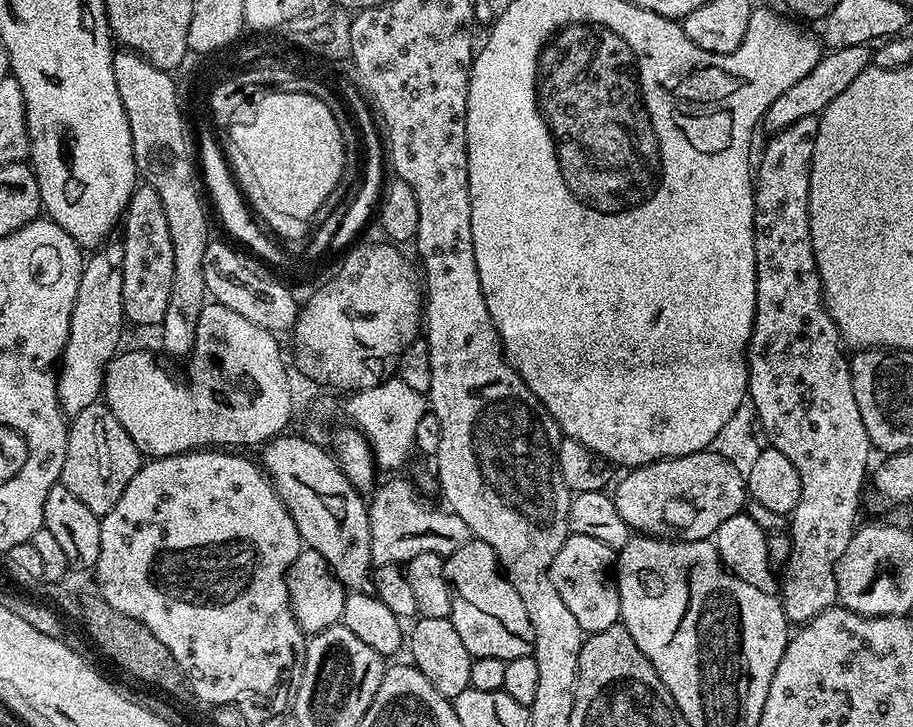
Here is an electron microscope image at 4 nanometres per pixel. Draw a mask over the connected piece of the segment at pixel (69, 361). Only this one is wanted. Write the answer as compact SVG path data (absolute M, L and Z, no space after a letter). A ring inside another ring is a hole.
M120 242L112 243L105 243L85 259L82 278L78 282L78 298L74 298L74 314L70 316L70 334L56 377L60 409L68 418L77 416L86 410L86 406L101 399L105 372L117 355L120 339L126 329L122 302L124 245Z

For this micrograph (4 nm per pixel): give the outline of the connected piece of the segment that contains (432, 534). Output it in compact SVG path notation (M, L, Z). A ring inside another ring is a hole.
M388 480L371 493L368 504L370 518L370 554L373 565L407 565L409 560L418 558L418 554L436 552L447 558L470 539L466 522L458 514L443 507L431 508L420 497L420 492L408 480Z

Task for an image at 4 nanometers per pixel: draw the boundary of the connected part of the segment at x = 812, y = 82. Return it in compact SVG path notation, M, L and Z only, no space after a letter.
M867 44L825 51L814 66L814 70L806 74L806 78L794 82L790 90L778 94L778 98L770 102L762 121L763 131L775 134L786 130L786 126L798 122L798 118L806 118L823 112L826 106L830 106L830 102L834 102L834 98L838 98L838 94L842 94L842 90L846 90L846 86L850 86L850 82L854 82L854 78L858 78L858 74L867 70L872 64L872 54L873 49Z

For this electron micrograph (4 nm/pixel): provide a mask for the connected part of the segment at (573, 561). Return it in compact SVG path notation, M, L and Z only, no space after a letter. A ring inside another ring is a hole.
M586 534L568 535L566 542L562 542L562 550L558 550L558 554L554 554L550 575L554 582L554 590L558 590L558 598L562 598L562 602L566 602L570 614L574 614L578 626L586 634L606 630L606 626L617 624L620 618L620 599L614 575L614 550L610 546L606 546L606 542L598 542L598 538L586 538Z

